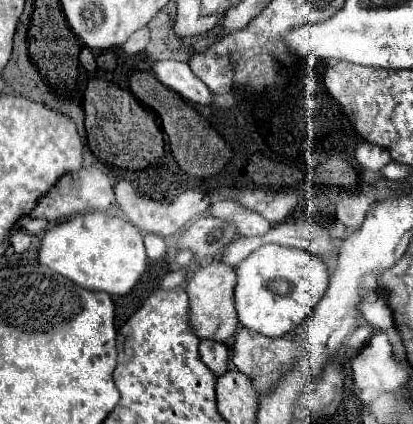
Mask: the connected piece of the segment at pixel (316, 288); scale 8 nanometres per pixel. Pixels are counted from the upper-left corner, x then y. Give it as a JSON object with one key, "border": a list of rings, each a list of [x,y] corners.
{"border":[[[261,245],[237,267],[235,285],[235,311],[243,327],[263,333],[267,337],[281,337],[295,331],[313,313],[315,305],[327,291],[329,271],[325,263],[305,249],[283,245]]]}

